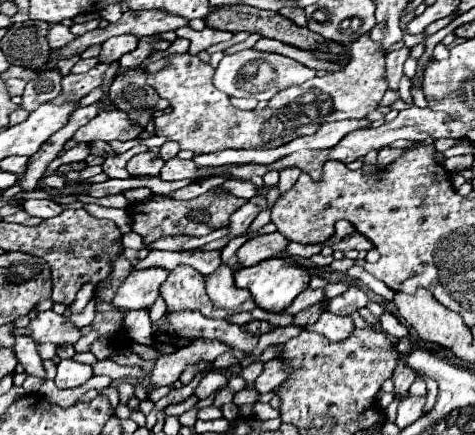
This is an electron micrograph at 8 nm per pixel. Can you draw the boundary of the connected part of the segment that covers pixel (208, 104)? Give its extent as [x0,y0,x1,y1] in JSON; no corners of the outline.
[145,33,387,155]

